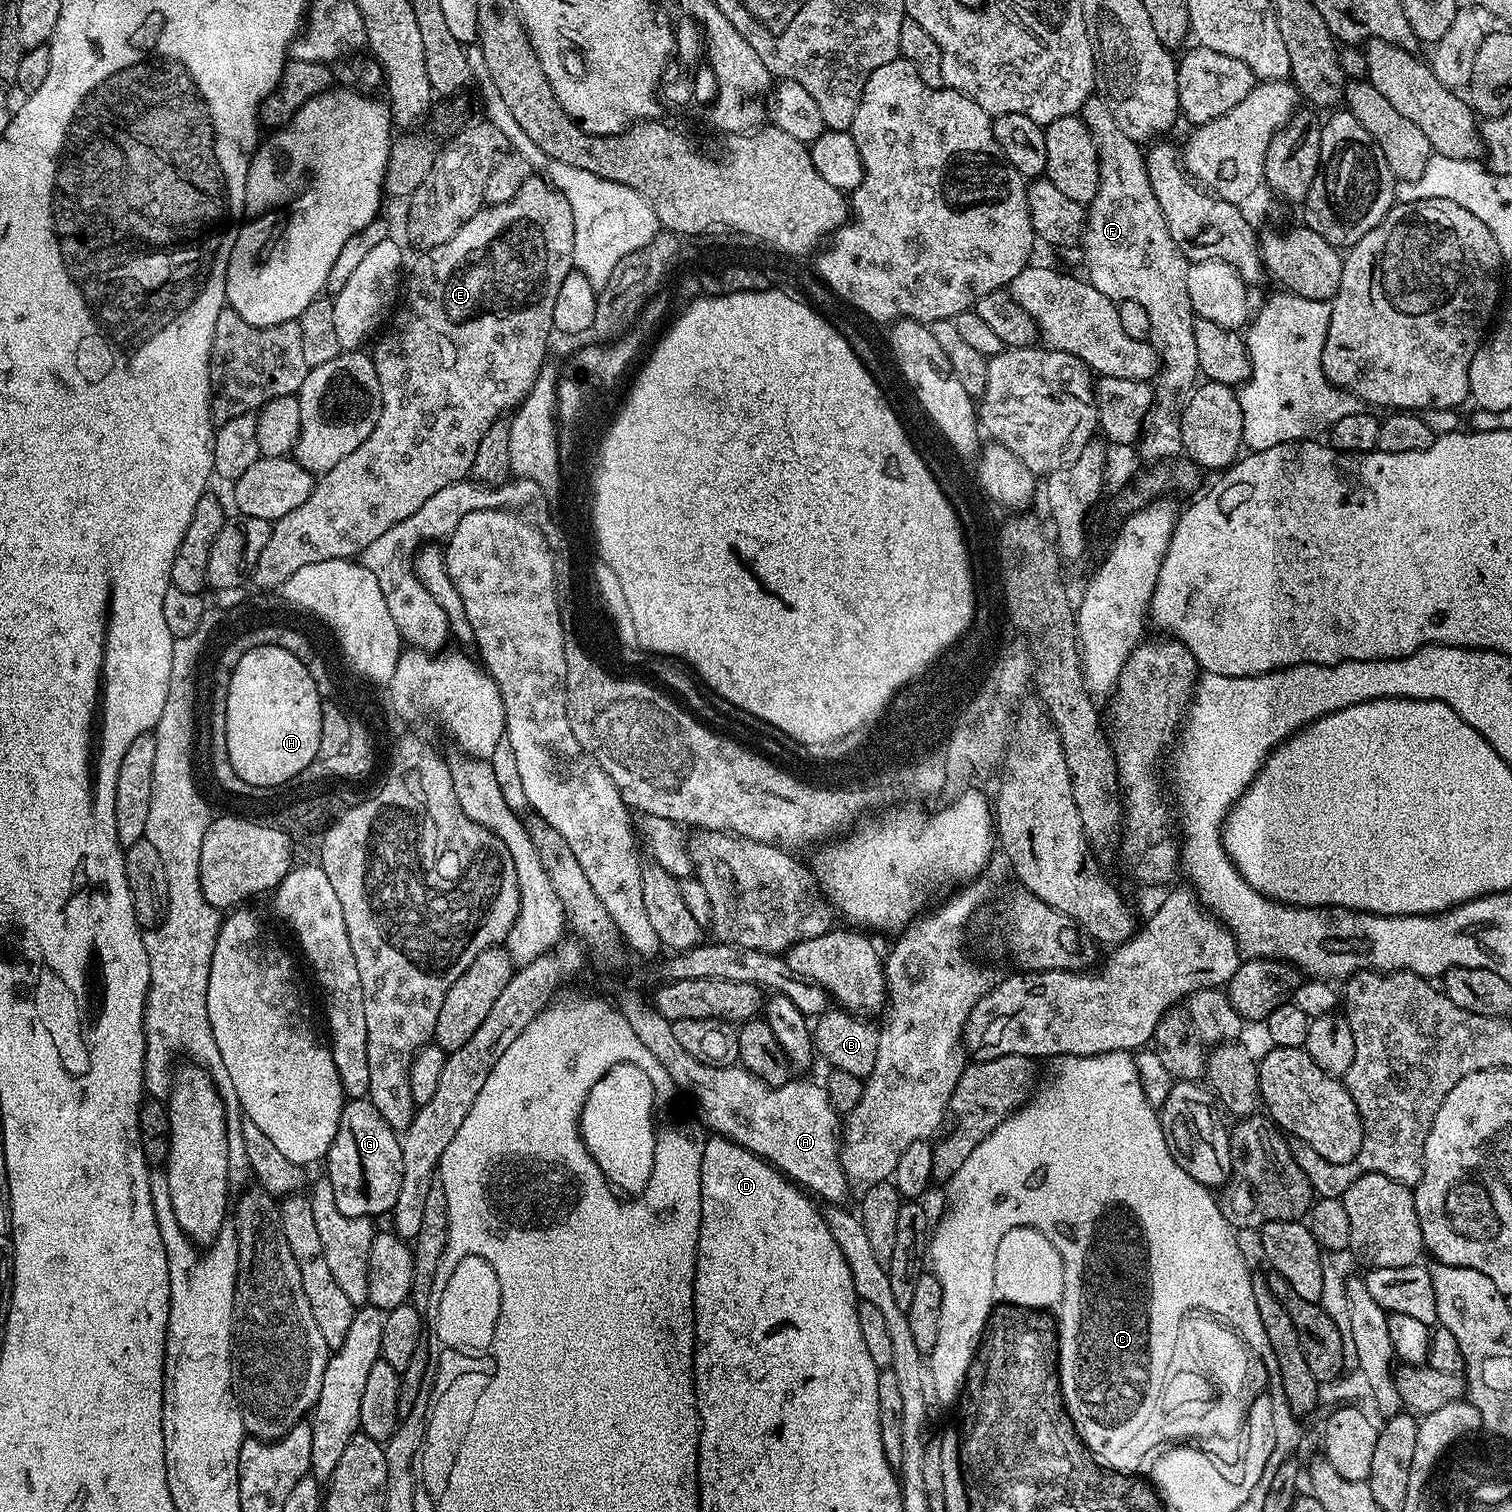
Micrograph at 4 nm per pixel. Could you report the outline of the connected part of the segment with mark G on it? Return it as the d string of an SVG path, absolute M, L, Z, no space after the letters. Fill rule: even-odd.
M349 1099L340 1112L338 1130L326 1157L326 1178L332 1187L332 1197L342 1214L354 1218L377 1218L391 1213L402 1186L401 1137L378 1114L371 1100Z

